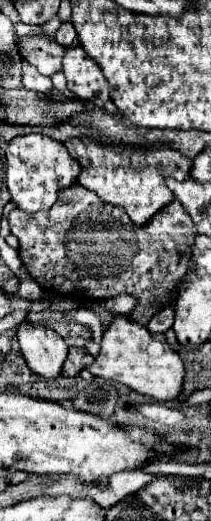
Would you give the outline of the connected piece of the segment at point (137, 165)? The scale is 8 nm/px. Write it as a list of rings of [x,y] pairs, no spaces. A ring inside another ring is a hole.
[[[70,139],[64,145],[70,153],[76,155],[76,159],[82,165],[78,183],[94,191],[102,201],[124,207],[124,211],[138,227],[146,225],[154,213],[158,213],[164,205],[168,205],[174,199],[172,191],[166,185],[166,177],[184,179],[192,167],[192,161],[176,149],[132,149],[130,154],[117,154],[108,149],[108,145],[100,139],[88,139],[88,141]],[[90,149],[94,153],[100,153],[98,158],[92,153],[92,161],[86,157],[86,151]]]

